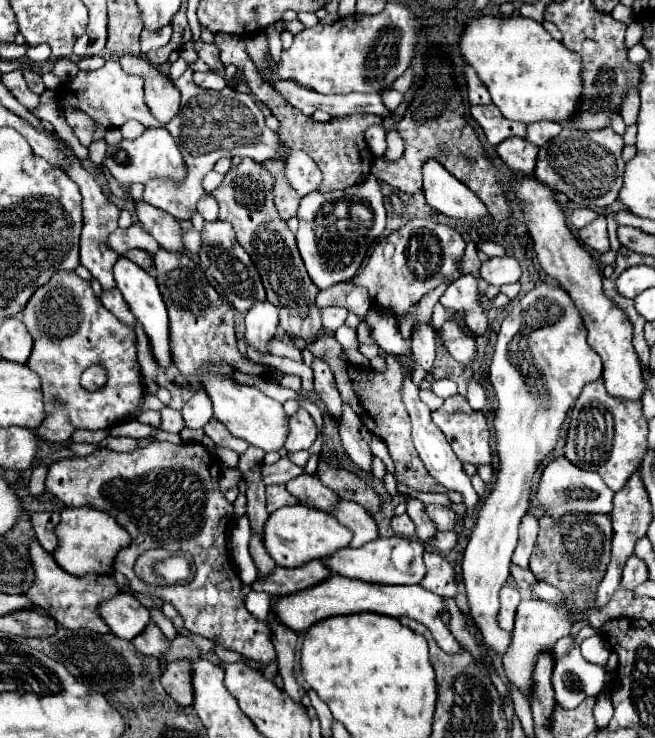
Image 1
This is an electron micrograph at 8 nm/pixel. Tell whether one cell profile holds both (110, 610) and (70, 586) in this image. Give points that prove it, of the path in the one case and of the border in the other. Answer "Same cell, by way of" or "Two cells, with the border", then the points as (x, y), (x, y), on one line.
Two cells, with the border (110, 632), (110, 627), (101, 617), (98, 608), (101, 606), (101, 603), (110, 601), (120, 592)

